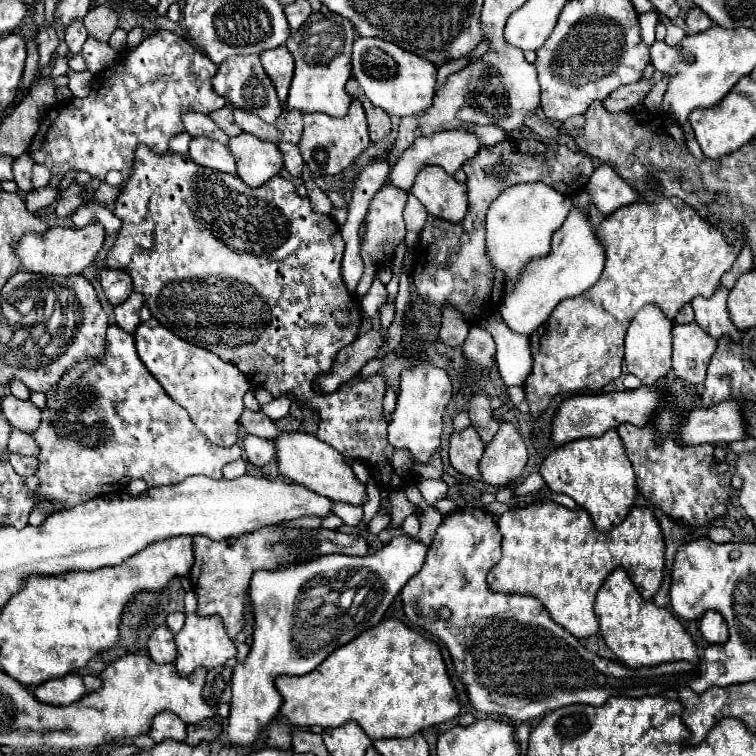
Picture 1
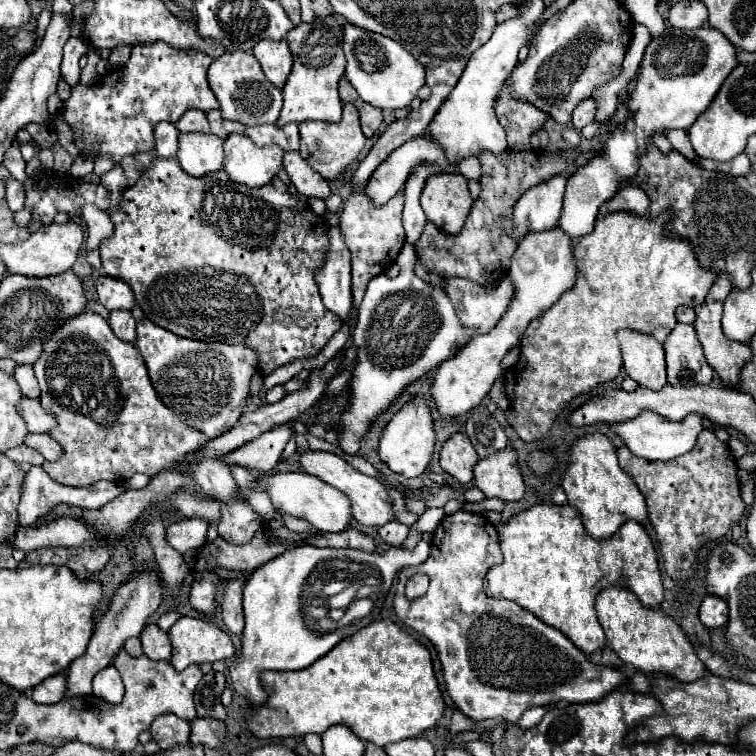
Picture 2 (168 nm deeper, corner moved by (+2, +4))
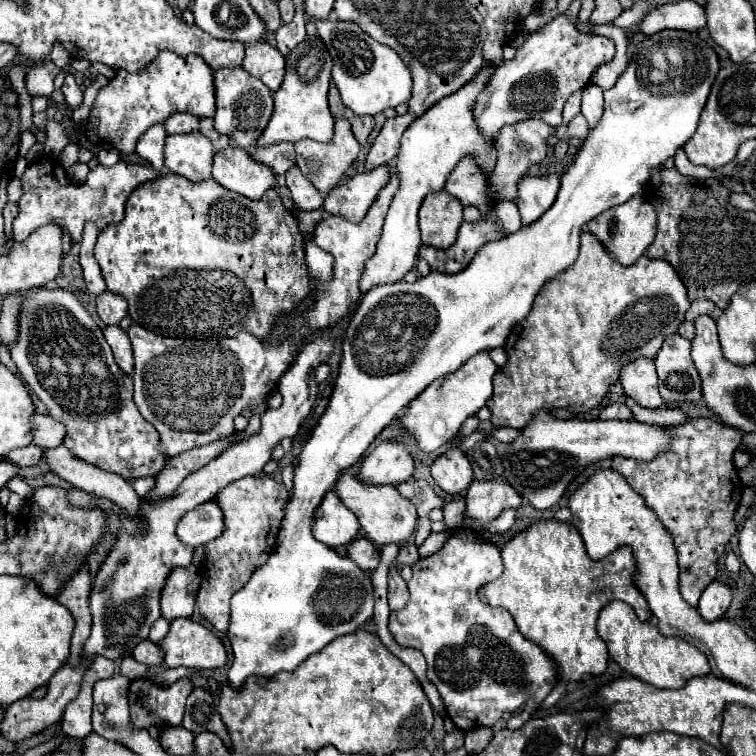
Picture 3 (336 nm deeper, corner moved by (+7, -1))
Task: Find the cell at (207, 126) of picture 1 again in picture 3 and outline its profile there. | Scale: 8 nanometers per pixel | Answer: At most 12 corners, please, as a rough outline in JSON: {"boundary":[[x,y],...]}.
{"boundary":[[172,113],[164,121],[168,135],[198,131],[198,117]]}

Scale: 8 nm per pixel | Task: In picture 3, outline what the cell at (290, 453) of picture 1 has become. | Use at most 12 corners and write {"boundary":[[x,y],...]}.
{"boundary":[[344,473],[334,487],[376,545],[404,545],[416,507]]}

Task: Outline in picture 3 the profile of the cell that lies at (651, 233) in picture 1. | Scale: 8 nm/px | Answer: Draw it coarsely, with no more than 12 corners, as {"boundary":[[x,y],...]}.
{"boundary":[[592,233],[514,325],[494,427],[600,405],[690,301]]}

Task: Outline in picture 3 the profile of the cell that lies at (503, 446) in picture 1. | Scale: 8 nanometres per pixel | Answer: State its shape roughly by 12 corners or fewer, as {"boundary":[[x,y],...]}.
{"boundary":[[474,481],[466,517],[488,525],[522,499],[506,481]]}

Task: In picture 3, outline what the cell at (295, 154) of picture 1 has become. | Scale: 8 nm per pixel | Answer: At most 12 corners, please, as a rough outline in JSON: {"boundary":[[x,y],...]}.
{"boundary":[[286,173],[294,203],[304,209],[320,209],[324,195],[300,173]]}

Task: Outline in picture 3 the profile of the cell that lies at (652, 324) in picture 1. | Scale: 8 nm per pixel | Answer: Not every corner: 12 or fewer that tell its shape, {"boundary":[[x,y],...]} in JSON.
{"boundary":[[636,359],[620,373],[622,389],[640,407],[664,399],[652,359]]}

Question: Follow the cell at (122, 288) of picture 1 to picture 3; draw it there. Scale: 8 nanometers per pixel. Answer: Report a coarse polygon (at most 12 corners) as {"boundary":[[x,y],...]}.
{"boundary":[[106,291],[96,297],[96,313],[106,325],[128,315],[124,297]]}

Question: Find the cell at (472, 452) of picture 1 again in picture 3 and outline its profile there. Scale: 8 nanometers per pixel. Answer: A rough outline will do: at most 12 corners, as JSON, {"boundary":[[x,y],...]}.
{"boundary":[[460,449],[432,463],[432,479],[442,491],[458,495],[474,473]]}

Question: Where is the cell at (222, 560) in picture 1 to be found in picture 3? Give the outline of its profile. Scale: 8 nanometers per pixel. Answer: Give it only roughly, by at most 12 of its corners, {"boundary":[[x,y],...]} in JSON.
{"boundary":[[358,537],[348,545],[348,557],[372,571],[380,563],[380,549]]}

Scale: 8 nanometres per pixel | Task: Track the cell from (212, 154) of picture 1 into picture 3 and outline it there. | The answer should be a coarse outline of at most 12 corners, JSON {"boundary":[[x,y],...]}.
{"boundary":[[202,133],[168,135],[164,165],[190,181],[212,171],[214,149]]}

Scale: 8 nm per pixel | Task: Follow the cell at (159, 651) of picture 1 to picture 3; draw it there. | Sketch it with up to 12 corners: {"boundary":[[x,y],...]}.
{"boundary":[[142,641],[132,657],[144,665],[160,665],[164,651]]}

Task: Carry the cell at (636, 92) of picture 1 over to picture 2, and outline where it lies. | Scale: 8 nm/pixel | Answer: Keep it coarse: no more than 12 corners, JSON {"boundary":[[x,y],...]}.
{"boundary":[[587,98],[573,110],[575,130],[595,118],[597,110],[593,98]]}

